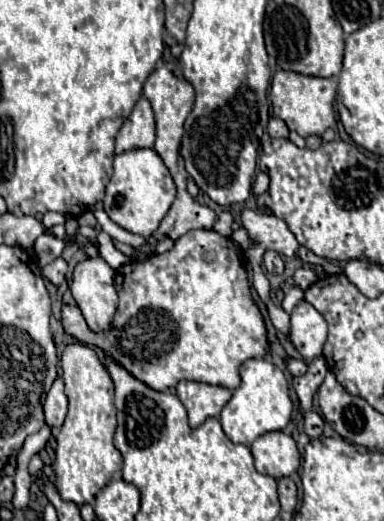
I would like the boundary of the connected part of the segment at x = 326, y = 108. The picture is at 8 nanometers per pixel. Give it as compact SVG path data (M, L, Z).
M276 71L272 77L270 101L274 117L282 119L290 131L296 131L300 137L322 135L328 127L336 123L334 117L334 99L336 99L336 81L322 77L308 77L292 71Z

